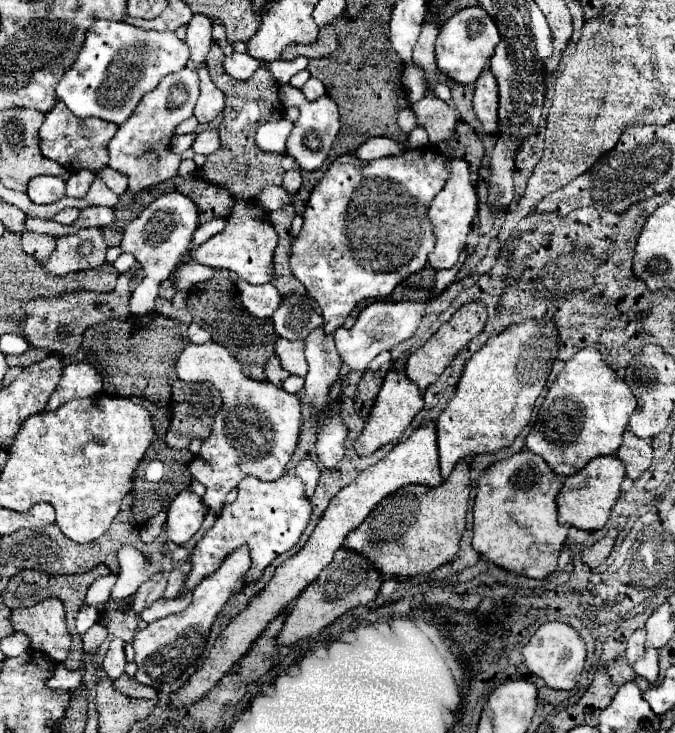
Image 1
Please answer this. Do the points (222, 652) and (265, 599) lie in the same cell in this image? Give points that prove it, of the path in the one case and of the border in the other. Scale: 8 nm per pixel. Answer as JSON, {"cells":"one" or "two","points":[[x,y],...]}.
{"cells":"one","points":[[248,628]]}

